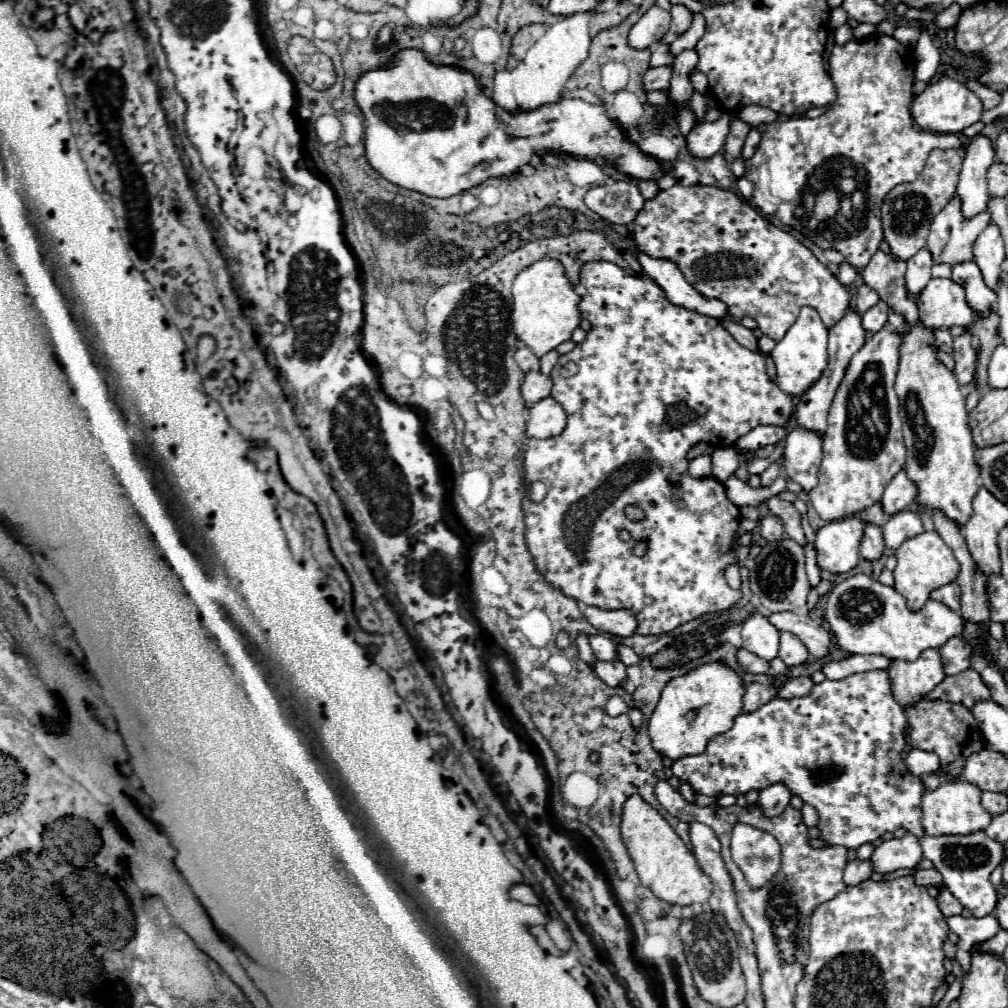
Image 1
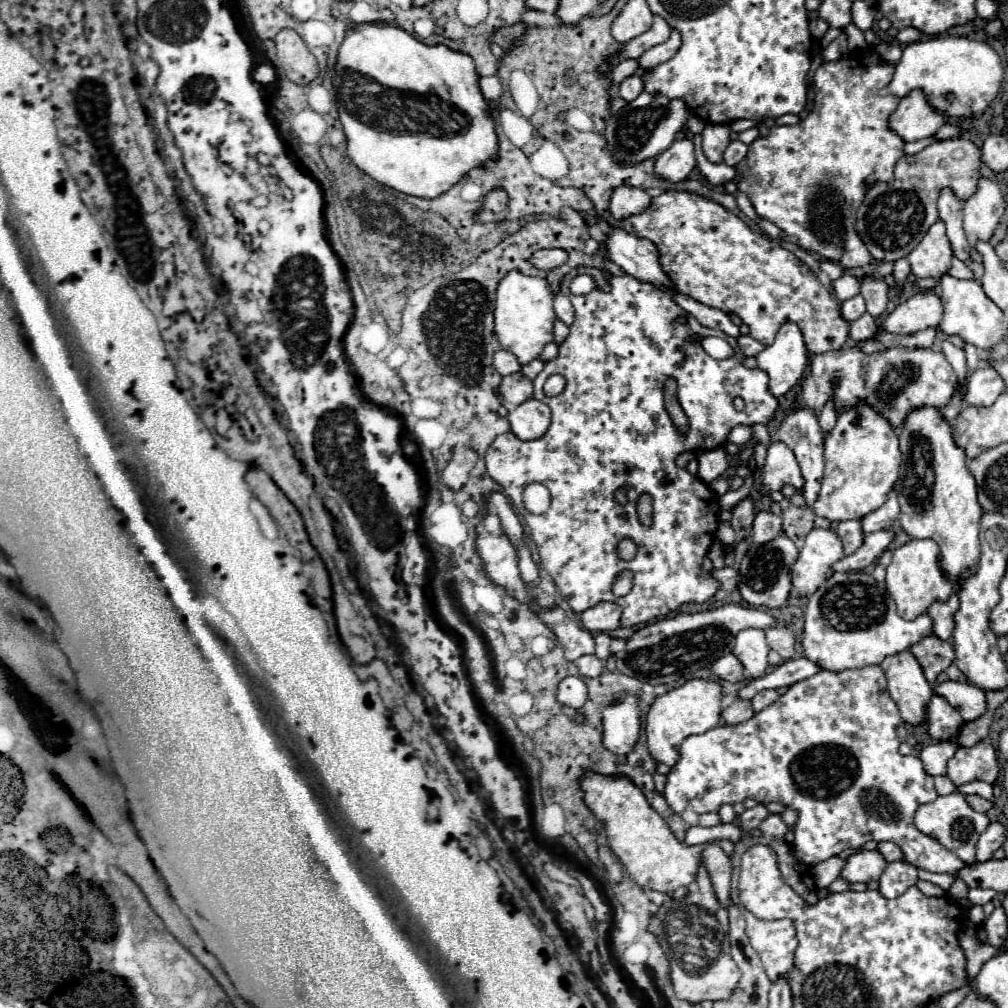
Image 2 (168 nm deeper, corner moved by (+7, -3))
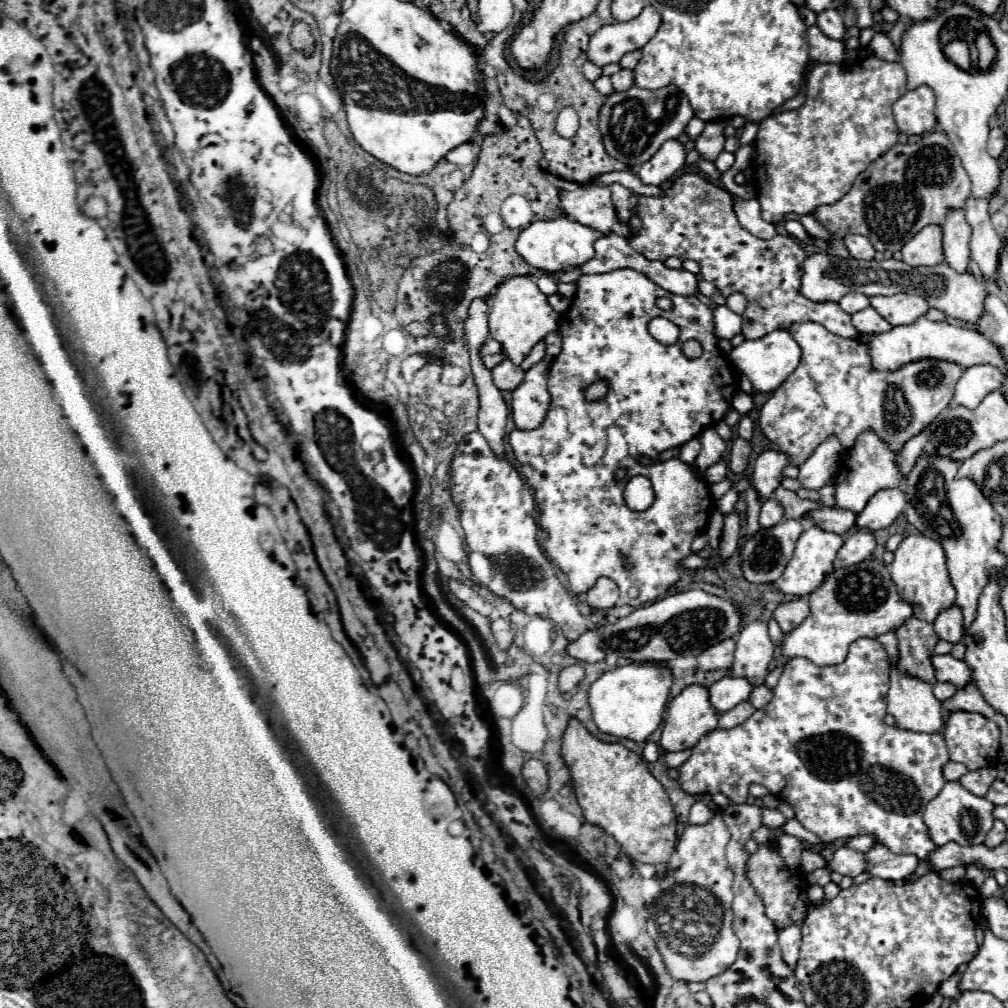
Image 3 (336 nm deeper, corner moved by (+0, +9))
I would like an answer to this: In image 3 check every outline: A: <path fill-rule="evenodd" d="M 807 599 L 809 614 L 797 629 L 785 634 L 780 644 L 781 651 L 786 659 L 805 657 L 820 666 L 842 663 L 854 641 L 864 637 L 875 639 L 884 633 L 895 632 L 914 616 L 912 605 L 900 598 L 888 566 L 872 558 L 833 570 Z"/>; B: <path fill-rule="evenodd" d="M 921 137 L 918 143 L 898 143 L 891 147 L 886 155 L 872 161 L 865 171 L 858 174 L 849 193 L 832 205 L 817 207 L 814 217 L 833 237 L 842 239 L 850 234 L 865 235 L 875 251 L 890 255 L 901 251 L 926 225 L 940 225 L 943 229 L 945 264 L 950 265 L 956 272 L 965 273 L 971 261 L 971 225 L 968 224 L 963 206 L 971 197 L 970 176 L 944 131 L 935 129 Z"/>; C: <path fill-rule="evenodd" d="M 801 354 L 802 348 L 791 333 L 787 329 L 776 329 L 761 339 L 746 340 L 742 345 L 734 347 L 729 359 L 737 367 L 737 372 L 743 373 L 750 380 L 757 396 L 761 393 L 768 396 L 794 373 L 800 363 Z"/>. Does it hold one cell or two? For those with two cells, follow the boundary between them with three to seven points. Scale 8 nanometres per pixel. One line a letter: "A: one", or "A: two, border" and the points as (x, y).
A: one
B: two, border (962, 208), (952, 207), (946, 213), (942, 226)
C: one

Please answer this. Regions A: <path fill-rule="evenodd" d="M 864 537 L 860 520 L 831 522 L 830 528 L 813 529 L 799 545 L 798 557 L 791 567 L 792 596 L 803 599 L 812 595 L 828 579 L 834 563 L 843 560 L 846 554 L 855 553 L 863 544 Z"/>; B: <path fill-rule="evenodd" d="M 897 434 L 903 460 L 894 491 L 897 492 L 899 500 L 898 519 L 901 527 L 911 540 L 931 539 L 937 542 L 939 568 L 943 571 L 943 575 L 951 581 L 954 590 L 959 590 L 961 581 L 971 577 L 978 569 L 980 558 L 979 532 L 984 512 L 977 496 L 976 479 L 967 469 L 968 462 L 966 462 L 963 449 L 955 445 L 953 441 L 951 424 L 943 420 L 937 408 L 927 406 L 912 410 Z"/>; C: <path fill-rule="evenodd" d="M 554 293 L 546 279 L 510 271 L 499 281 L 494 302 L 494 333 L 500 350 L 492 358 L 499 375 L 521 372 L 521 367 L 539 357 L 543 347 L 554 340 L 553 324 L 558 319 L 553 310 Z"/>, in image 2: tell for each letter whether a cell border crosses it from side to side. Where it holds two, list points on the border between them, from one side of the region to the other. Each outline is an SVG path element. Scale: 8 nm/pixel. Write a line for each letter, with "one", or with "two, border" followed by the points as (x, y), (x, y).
A: two, border (829, 528), (840, 538), (845, 554)
B: one
C: two, border (501, 349), (508, 350), (521, 366)

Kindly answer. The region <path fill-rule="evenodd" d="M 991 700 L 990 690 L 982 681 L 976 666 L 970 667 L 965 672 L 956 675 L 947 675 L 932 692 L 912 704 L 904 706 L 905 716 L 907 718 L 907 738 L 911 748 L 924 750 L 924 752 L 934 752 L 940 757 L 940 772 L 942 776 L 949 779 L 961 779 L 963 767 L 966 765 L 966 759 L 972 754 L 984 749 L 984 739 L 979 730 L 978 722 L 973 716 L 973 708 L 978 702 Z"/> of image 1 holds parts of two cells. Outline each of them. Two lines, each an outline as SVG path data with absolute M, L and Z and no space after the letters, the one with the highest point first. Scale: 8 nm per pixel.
M973 666L960 674L947 675L932 692L924 696L924 700L962 704L972 712L975 704L991 700L991 695L978 668Z
M920 699L903 707L907 718L907 738L911 748L934 752L940 757L940 772L949 779L961 779L966 759L984 749L984 739L973 713L962 704Z

